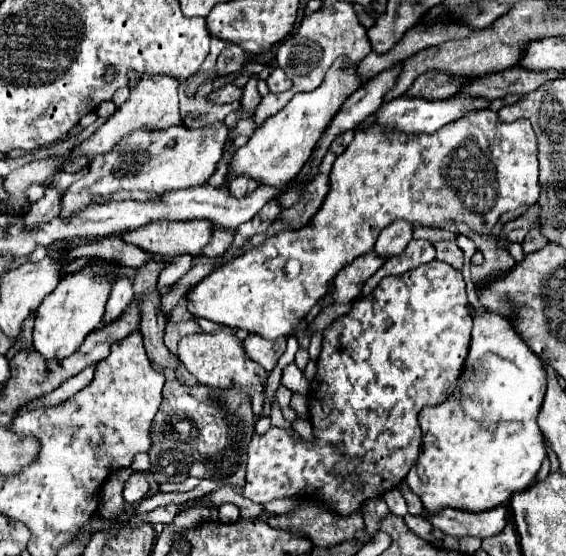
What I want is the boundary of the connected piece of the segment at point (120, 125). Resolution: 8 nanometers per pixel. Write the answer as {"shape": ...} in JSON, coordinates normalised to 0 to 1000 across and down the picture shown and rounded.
{"shape":[[[251,135],[240,146],[240,156],[230,164],[226,182],[177,232],[170,232],[170,239],[159,250],[152,250],[145,261],[138,261],[127,272],[127,279],[131,282],[152,279],[155,286],[163,286],[173,275],[194,272],[194,264],[201,264],[219,243],[226,243],[226,236],[237,236],[247,228],[283,236],[283,232],[304,228],[311,221],[322,221],[322,207],[314,196],[314,142],[297,138],[297,135]]]}

